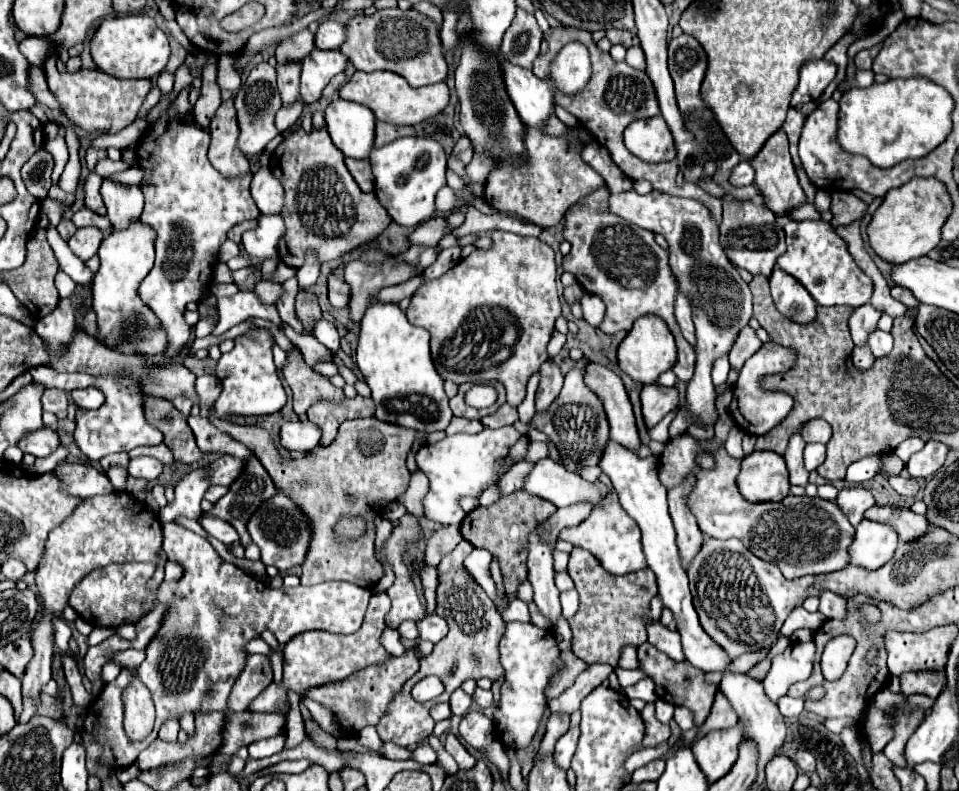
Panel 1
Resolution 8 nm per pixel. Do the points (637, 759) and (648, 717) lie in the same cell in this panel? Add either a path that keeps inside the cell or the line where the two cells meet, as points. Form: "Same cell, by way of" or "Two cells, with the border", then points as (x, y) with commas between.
Two cells, with the border (635, 750), (644, 750), (645, 748), (656, 748), (660, 747), (660, 745), (663, 745), (664, 743), (667, 743)

